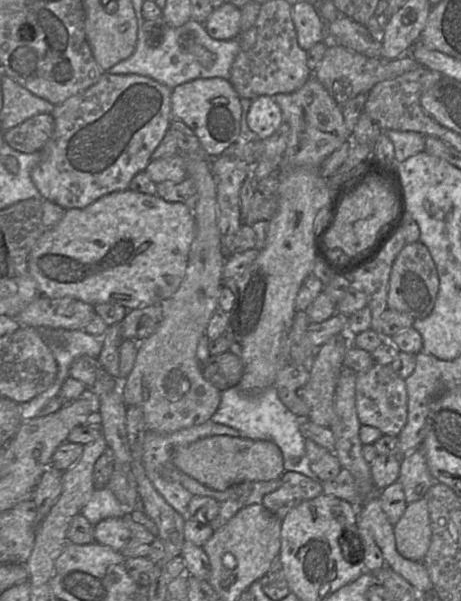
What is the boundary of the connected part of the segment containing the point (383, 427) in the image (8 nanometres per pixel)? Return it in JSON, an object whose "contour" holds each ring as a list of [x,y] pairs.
{"contour":[[[373,365],[373,367],[365,372],[356,375],[356,408],[357,415],[362,425],[368,425],[379,429],[384,435],[396,436],[407,422],[408,400],[405,379],[398,376],[390,365]]]}

